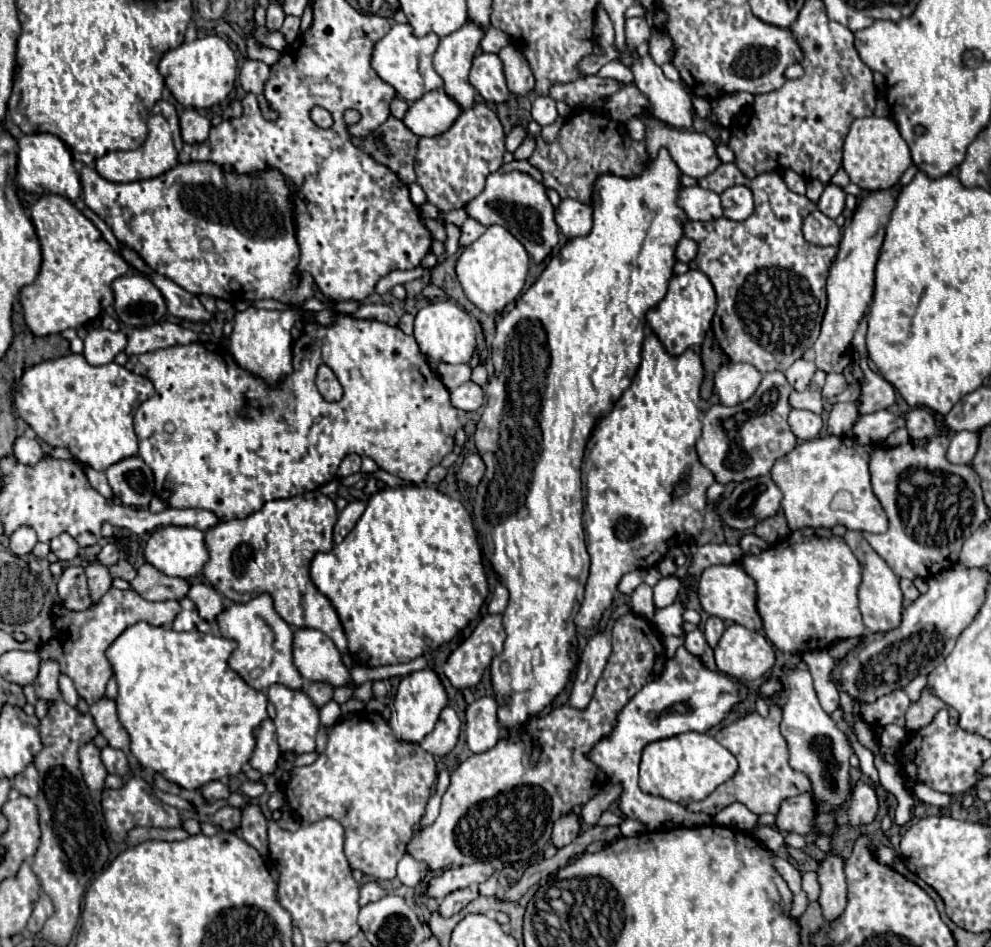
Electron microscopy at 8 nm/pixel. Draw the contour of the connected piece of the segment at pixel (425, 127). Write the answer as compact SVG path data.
M440 88L416 100L406 112L404 124L416 136L440 136L456 122L460 112L460 104Z

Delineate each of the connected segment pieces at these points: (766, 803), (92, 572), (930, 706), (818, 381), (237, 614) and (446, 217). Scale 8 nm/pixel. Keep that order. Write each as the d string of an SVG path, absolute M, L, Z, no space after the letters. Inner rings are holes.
M770 706L768 718L762 718L760 714L750 714L742 720L722 728L714 738L736 756L740 768L728 782L720 784L710 796L706 796L700 802L690 802L686 808L690 812L704 812L708 816L714 816L722 808L726 808L734 802L740 802L754 814L766 814L766 812L776 814L782 800L808 792L810 780L806 780L806 776L802 776L800 772L794 772L788 766L788 748L778 730L780 718L782 718L780 708Z
M92 562L86 568L86 576L88 576L88 590L90 590L92 604L98 604L100 598L110 590L110 584L112 584L108 568L100 566L98 562Z
M922 690L922 696L916 704L910 704L908 712L906 712L906 732L918 732L920 728L928 726L934 716L946 708L946 704L942 700L938 700L936 696L930 696L930 692Z
M816 370L810 386L804 392L792 392L790 394L790 406L800 410L810 410L814 414L822 414L822 384L826 380L826 372Z
M260 594L258 598L250 600L248 604L232 604L222 616L218 616L220 634L224 638L234 640L238 646L232 652L228 664L234 672L240 674L240 678L252 686L254 690L266 692L272 684L282 684L290 690L304 690L302 688L302 676L298 668L292 662L292 642L294 632L292 628L274 612L272 600L266 594ZM260 670L258 678L250 678L250 672Z
M460 208L460 210L452 210L450 214L442 214L444 224L454 224L454 226L458 226L458 228L464 224L466 218L468 218L468 216L466 216L466 210L464 210L464 208Z

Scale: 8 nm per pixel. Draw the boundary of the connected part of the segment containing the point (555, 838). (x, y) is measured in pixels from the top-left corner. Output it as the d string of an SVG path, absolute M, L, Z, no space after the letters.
M574 812L562 814L556 822L554 822L554 832L552 832L552 842L556 848L564 848L568 846L572 840L576 840L576 836L580 834L580 816Z

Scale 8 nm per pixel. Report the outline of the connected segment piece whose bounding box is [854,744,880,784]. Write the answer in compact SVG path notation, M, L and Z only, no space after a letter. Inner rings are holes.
M854 744L854 752L856 752L858 760L860 760L860 770L862 770L862 774L864 774L872 784L880 784L880 780L878 780L878 770L876 770L876 766L874 766L874 754L872 754L868 748L860 746L860 744Z

